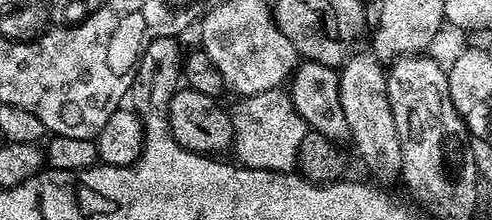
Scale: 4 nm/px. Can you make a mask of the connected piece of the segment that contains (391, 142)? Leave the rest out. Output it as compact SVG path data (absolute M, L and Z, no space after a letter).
M353 52L338 69L340 75L340 94L342 111L346 111L346 123L350 123L348 132L351 144L356 144L362 160L368 164L373 178L384 183L401 176L402 143L398 143L398 127L394 127L394 111L390 111L388 94L388 75L385 66L376 60L376 54Z

